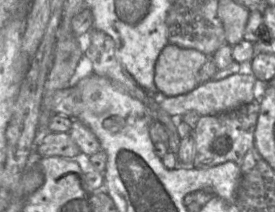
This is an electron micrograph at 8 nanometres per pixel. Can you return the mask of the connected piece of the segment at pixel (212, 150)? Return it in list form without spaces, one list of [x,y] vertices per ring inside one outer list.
[[[254,101],[228,112],[201,116],[194,127],[195,158],[192,166],[207,169],[228,161],[239,165],[247,151],[254,147],[259,112],[259,101]]]

